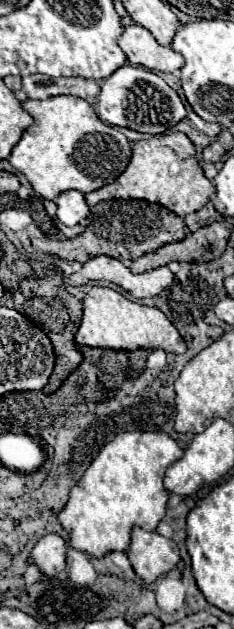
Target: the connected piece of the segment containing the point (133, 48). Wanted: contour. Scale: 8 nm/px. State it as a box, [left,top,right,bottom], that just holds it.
[118,23,184,73]

